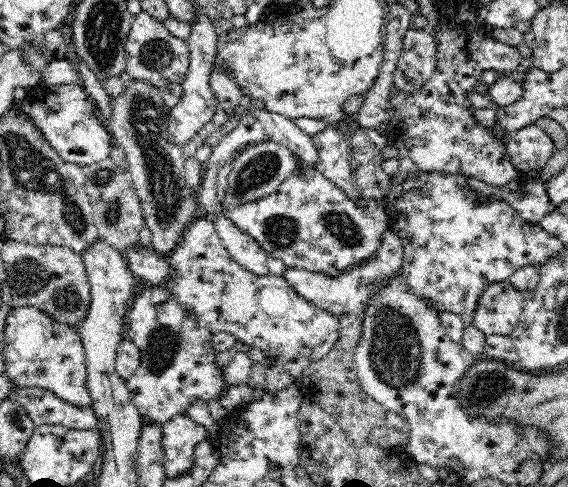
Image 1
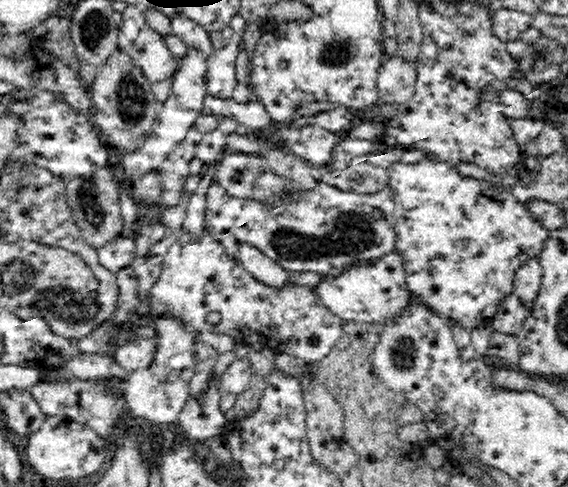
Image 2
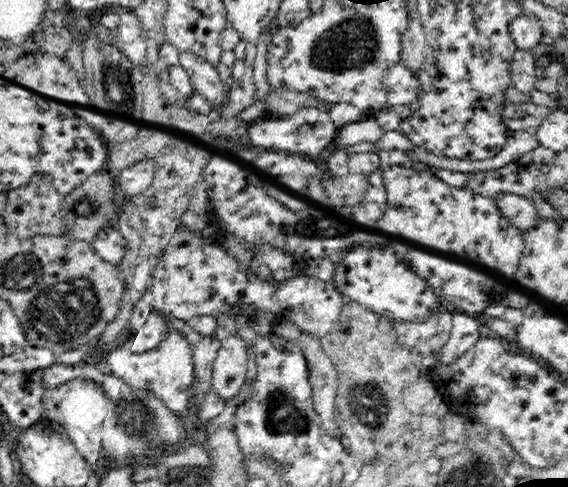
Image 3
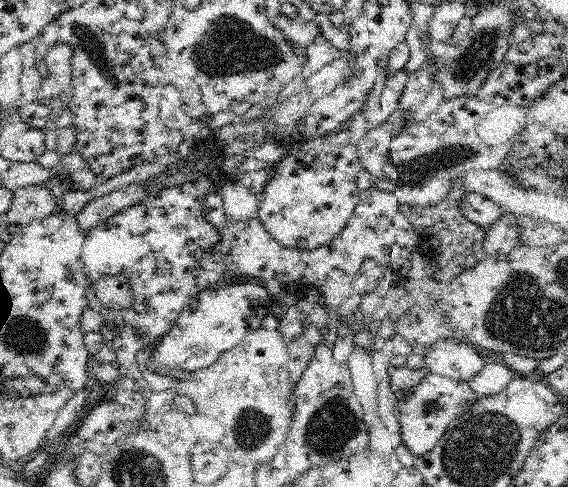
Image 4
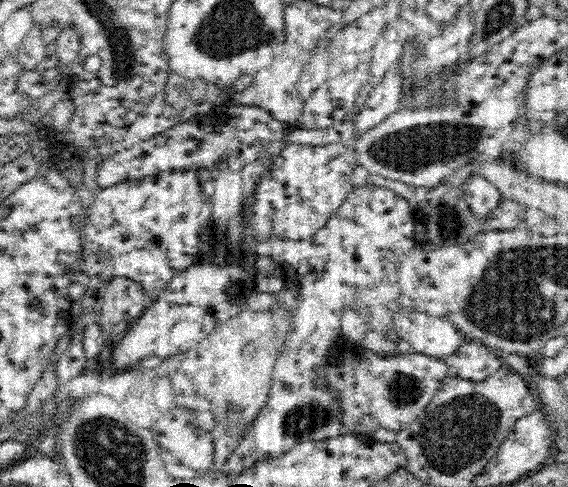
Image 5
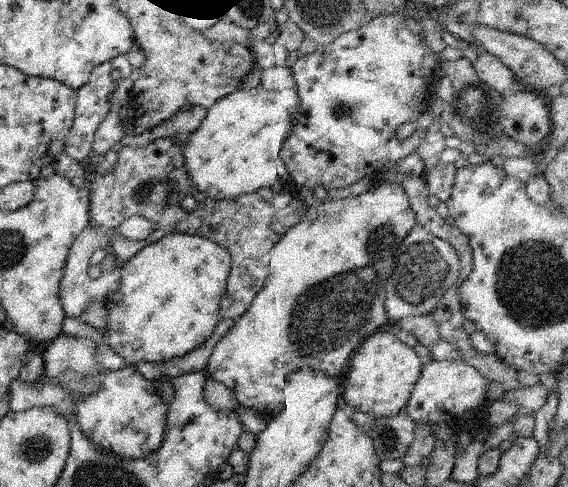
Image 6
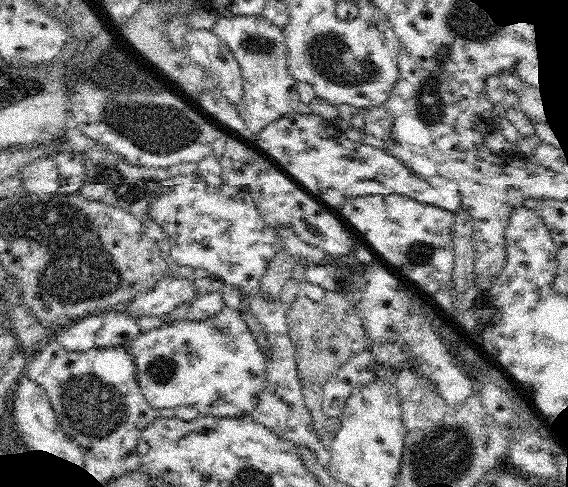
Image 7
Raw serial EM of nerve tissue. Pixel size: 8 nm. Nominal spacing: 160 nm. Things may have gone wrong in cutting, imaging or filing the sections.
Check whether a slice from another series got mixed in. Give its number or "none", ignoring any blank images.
6

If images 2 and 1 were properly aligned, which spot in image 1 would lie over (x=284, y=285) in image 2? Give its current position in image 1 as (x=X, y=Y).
(x=276, y=289)

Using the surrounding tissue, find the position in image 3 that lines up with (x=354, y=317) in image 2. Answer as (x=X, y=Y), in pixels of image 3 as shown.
(x=357, y=296)

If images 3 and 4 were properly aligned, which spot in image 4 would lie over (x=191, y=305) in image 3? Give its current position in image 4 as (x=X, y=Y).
(x=420, y=342)

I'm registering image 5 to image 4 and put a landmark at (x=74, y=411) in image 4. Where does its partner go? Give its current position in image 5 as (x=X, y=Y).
(x=54, y=376)

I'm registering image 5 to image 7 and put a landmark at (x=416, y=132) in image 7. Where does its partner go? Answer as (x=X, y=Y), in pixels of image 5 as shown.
(x=134, y=104)

